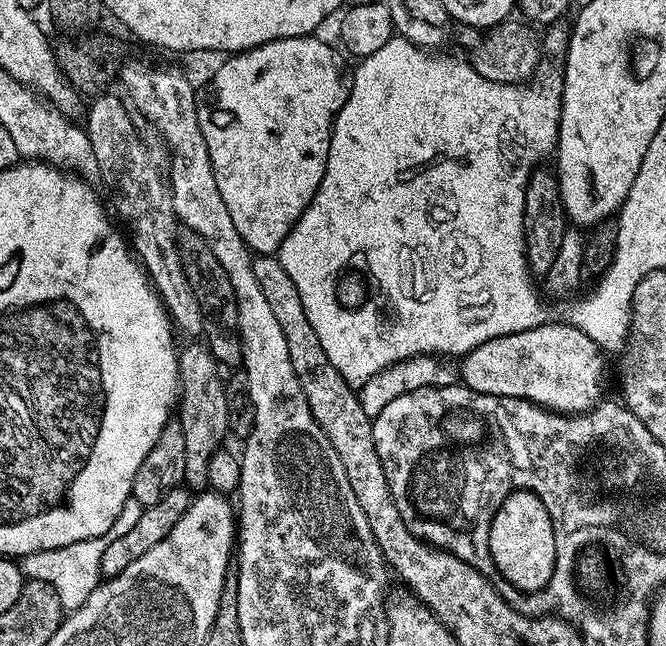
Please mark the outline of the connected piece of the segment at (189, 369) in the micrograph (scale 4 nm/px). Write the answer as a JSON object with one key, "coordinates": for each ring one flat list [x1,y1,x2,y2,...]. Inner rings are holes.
{"coordinates":[[188,342,179,349,180,357,180,398,178,401,178,423,182,426,182,434,186,434,186,474,184,484,192,490,204,490,209,487,208,463,215,452,221,451,224,436,229,435,228,419,226,418,225,377,220,376,221,365,212,356,212,349,207,343]]}

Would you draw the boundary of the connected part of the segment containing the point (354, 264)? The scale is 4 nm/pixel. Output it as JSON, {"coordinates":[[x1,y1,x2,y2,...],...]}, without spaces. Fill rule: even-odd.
{"coordinates":[[396,34,393,35,390,42,386,42,386,46,382,46,382,50,377,50,375,54,363,57,357,63,360,64,357,68,355,65,354,71,350,76,352,89,342,106,340,114,336,116,336,120,332,124,330,150,326,158,326,170,322,174,322,182,318,186,318,190,314,194,310,206,298,218,295,226,288,231,288,236,282,242,278,253,282,266,286,270,286,274,290,274,290,279,294,281,294,286,298,286,300,297,302,298,302,306,306,310,306,318,310,318,310,326,314,326,314,334,318,334,318,342,322,342,322,350,326,350,326,358,330,358,330,362,334,362,334,370,338,370,338,374,342,374,342,378,348,380,349,386,357,390,360,389,362,384,369,382,370,378,374,377,374,374,386,370,387,367,394,366,400,360,414,358,415,356,431,356,433,354,440,358,450,358,448,356,460,358,463,357,465,352,482,346,482,342,490,342,494,338,502,338,506,334,518,334,522,330,537,328,538,326,549,323,550,320,547,306,536,297,536,288,532,285,534,283,534,277,528,271,528,259,524,253,524,203,526,202,526,186,528,185,528,179,530,178,532,169,543,165,547,161,544,159,547,156,549,159,556,151,556,139,560,133,561,81,557,77,555,80,554,77,548,76,545,80,537,79,535,82,525,82,522,84,490,82,489,80,484,80,482,74,478,74,473,70,471,63,464,61,463,64,460,60,447,60,444,56,436,55,440,54,429,55,425,49,419,48,411,40,405,40,403,36]]}

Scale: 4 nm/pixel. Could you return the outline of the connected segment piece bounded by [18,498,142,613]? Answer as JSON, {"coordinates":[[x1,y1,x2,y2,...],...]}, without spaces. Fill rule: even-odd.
{"coordinates":[[130,498,122,506,118,518,114,518,114,526,110,526,110,530,106,530,106,534,95,536,93,540,74,542,70,546,31,552,28,556,19,557,20,571,29,580,41,579,54,586,65,613,78,610,78,606,82,606,82,602,86,602,86,598,90,598,90,594,102,582,100,567,106,546,110,546,110,542,114,542,114,538,122,538,122,534,126,534,126,530,131,530,137,524,141,511,138,501]]}

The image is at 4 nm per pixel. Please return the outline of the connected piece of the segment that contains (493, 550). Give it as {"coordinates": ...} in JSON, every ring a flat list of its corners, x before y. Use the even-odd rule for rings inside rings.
{"coordinates":[[516,489,496,511,490,528,490,554,500,572,513,589,535,594,547,586,556,572,556,558,560,544,554,534,552,516,540,498,530,491]]}

